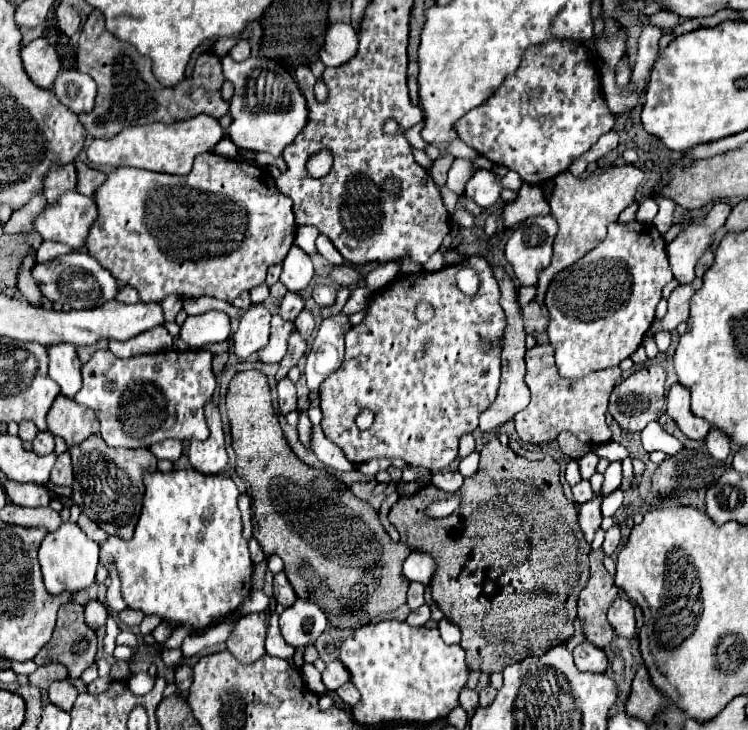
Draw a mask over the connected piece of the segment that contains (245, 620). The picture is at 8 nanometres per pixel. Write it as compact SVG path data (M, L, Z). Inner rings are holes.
M253 612L241 616L233 634L229 636L227 650L241 662L253 664L265 654L265 612Z

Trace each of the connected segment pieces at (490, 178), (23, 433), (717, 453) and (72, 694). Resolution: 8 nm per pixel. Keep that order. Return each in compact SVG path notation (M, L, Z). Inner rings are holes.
M477 168L465 184L465 196L473 198L481 208L491 208L499 202L499 196L505 188L519 190L521 186L523 180L517 172L507 172L505 176L499 176L493 170Z
M21 422L19 424L19 438L23 440L23 442L33 442L33 438L37 436L37 428L35 428L35 424L33 422Z
M711 428L711 432L707 434L705 446L707 446L707 452L709 452L715 460L719 460L719 462L725 462L727 456L731 454L731 440L729 440L723 432L719 432L719 430L715 430L715 428Z
M69 680L53 682L49 686L49 700L51 700L51 704L63 708L65 712L71 712L73 704L75 704L75 698L77 698L77 690L75 690L75 686L69 684Z

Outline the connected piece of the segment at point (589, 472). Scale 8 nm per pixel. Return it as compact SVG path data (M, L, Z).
M589 452L587 456L583 456L583 458L581 458L581 460L577 460L577 462L579 462L579 468L581 468L581 476L589 480L589 478L597 472L599 456L597 456L597 454L593 454L593 452Z

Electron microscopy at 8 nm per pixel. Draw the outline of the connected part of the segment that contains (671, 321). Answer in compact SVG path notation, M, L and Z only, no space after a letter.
M693 280L691 284L677 286L669 296L669 310L665 318L655 320L647 336L655 336L657 332L673 332L681 322L685 322L689 318L689 298L699 288L701 288L701 280Z

